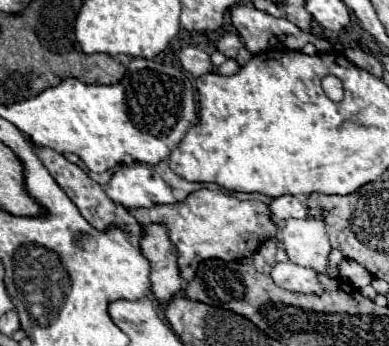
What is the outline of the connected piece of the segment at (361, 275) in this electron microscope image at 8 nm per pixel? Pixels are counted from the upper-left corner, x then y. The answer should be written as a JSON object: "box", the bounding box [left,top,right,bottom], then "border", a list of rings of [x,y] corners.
{"box":[339,258,373,288],"border":[[[343,258],[343,262],[339,264],[339,278],[343,282],[349,282],[355,288],[363,288],[363,286],[371,284],[371,280],[373,280],[373,276],[361,264],[357,264],[355,260],[349,260],[349,258]]]}

